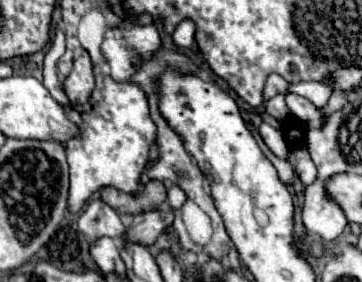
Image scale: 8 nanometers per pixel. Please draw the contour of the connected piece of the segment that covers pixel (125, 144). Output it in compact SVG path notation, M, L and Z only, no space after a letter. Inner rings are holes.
M96 75L96 89L86 105L68 109L68 117L80 127L80 137L66 143L70 165L68 213L80 213L94 191L114 187L122 193L142 193L142 173L150 145L156 139L156 125L148 113L148 101L134 83L116 83L106 75Z

